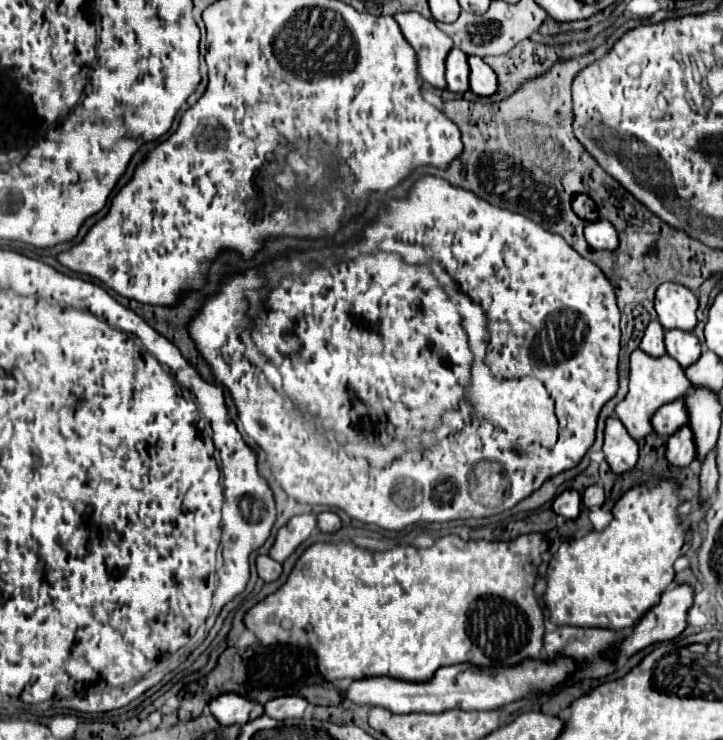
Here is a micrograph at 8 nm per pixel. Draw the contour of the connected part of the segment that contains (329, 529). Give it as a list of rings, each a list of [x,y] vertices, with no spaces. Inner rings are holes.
[[[326,511],[326,513],[318,515],[318,529],[322,533],[336,533],[340,527],[342,527],[342,523],[340,523],[340,517],[336,513]]]

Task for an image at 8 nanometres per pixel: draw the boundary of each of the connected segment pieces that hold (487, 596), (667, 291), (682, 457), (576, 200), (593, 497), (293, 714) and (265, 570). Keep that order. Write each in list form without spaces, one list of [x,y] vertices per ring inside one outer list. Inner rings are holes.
[[[530,533],[516,537],[514,541],[462,541],[460,537],[446,535],[438,539],[428,549],[416,549],[412,545],[398,545],[388,551],[366,551],[352,543],[314,543],[310,545],[298,563],[294,565],[292,573],[288,575],[286,583],[272,595],[258,601],[252,609],[244,615],[244,627],[252,631],[260,645],[298,645],[302,649],[310,649],[316,655],[318,673],[322,679],[336,681],[336,679],[362,679],[362,677],[387,676],[404,681],[428,681],[438,667],[456,665],[460,661],[472,661],[476,665],[516,665],[526,657],[540,657],[542,649],[542,635],[544,635],[544,617],[538,601],[534,597],[534,581],[538,575],[538,567],[542,563],[540,555],[548,549],[548,541],[540,533]],[[480,615],[482,615],[482,649],[480,649]]]
[[[662,283],[656,291],[654,307],[664,329],[692,331],[696,327],[698,297],[684,285]]]
[[[688,425],[678,429],[674,435],[670,435],[666,443],[666,459],[674,467],[686,467],[692,463],[696,457],[694,441],[692,441],[692,431]]]
[[[584,193],[572,197],[572,209],[584,221],[596,221],[598,219],[598,209],[596,209],[594,201]]]
[[[592,485],[592,487],[588,487],[586,491],[584,491],[584,495],[582,495],[582,503],[584,503],[584,507],[600,507],[602,503],[604,503],[604,489],[600,487],[600,485]]]
[[[288,695],[288,697],[276,697],[270,699],[268,703],[264,703],[264,715],[278,719],[278,721],[286,721],[286,719],[302,719],[304,711],[306,711],[306,701],[302,697],[296,695]]]
[[[260,555],[256,559],[256,569],[258,569],[260,579],[264,579],[264,581],[274,581],[282,573],[282,565],[268,555]]]

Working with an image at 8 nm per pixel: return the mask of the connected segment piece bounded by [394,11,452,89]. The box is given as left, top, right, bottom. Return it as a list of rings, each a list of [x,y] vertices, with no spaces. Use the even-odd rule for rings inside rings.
[[[396,13],[396,23],[404,39],[412,45],[418,57],[418,77],[432,87],[444,89],[444,59],[452,47],[452,39],[436,27],[436,23],[420,13]]]

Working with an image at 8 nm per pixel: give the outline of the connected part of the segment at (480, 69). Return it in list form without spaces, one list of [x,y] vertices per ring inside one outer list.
[[[468,57],[470,65],[470,89],[480,97],[490,97],[496,91],[496,73],[480,59]]]

